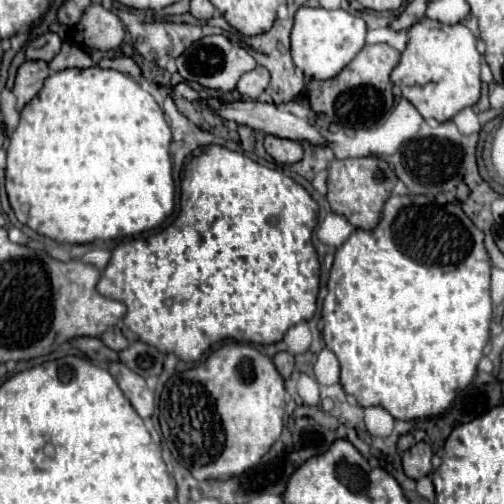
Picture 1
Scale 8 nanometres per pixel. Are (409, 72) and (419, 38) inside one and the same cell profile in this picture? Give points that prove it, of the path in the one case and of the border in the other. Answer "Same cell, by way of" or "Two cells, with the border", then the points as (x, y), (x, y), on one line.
Same cell, by way of (407, 63)

